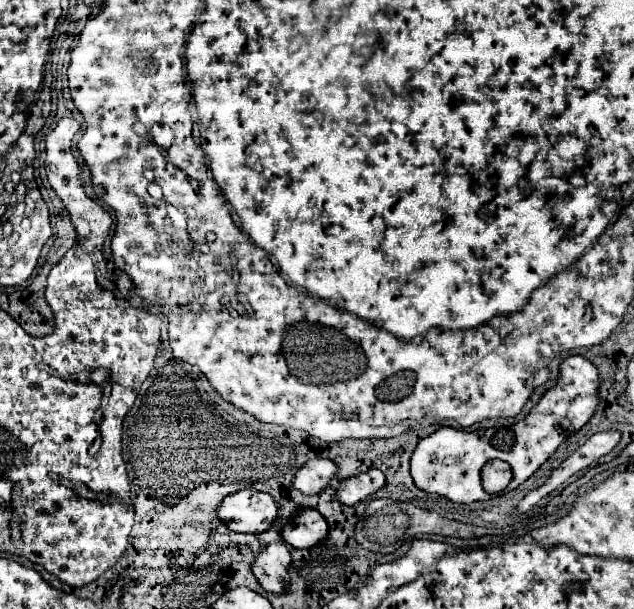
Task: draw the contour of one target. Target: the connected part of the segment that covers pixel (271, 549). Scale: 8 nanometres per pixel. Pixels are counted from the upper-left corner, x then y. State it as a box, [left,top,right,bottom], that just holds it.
[251,543,291,593]

